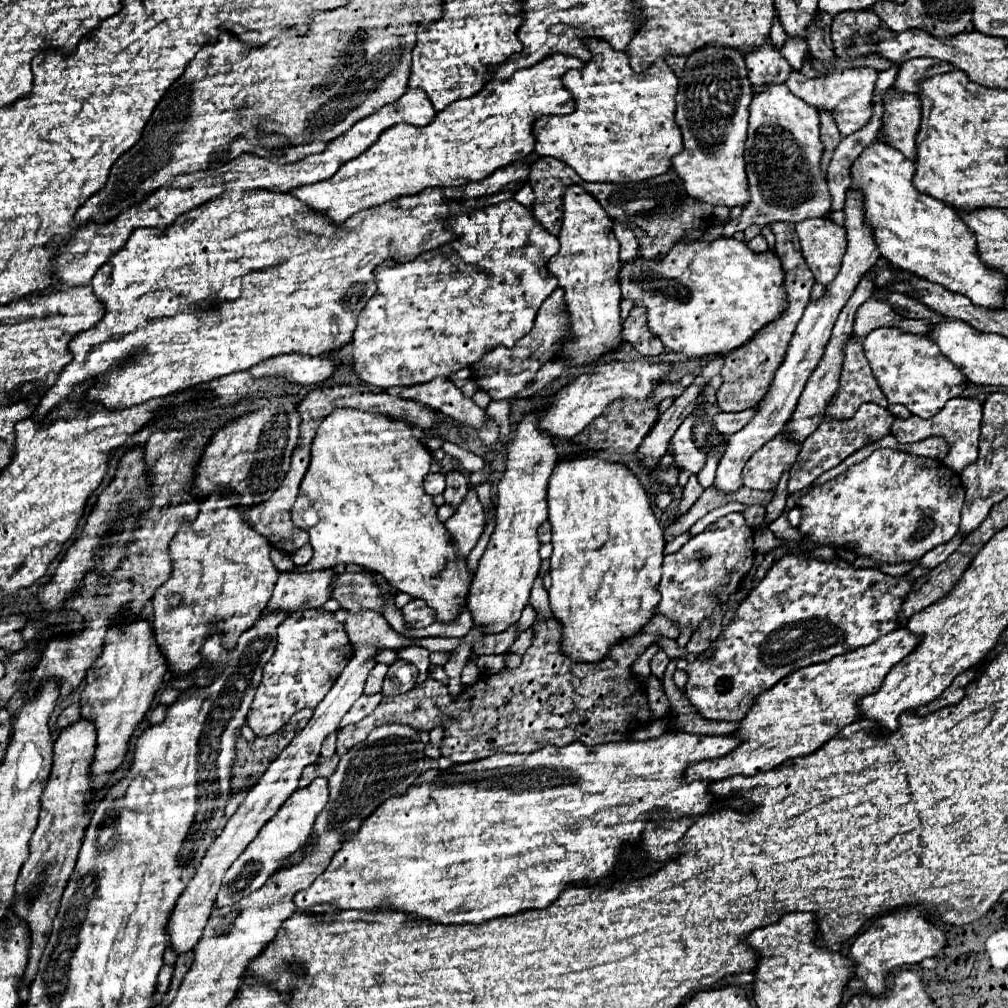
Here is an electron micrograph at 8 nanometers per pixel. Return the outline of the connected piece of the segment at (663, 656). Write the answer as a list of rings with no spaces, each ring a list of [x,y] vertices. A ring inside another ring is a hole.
[[[660,650],[650,662],[651,674],[655,675],[662,681],[663,674],[669,662],[670,658],[667,654],[663,650]]]

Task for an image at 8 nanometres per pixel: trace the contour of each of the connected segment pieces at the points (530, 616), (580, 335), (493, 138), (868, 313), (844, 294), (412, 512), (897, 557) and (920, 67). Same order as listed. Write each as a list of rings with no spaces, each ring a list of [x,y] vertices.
[[[525,606],[525,610],[523,610],[523,614],[521,614],[521,618],[519,618],[519,632],[523,632],[523,630],[527,630],[533,622],[535,622],[535,610],[533,610],[533,606]]]
[[[577,184],[565,188],[563,224],[557,238],[561,248],[547,262],[547,270],[557,276],[559,286],[563,286],[565,306],[571,316],[569,340],[559,358],[569,358],[571,366],[583,366],[599,360],[601,354],[619,348],[623,342],[623,338],[619,338],[619,328],[623,324],[619,318],[621,290],[617,284],[619,242],[613,234],[613,220],[609,214]]]
[[[555,54],[527,70],[515,72],[509,80],[487,82],[475,96],[457,100],[443,112],[437,112],[437,118],[423,128],[409,124],[387,128],[367,152],[347,160],[335,176],[293,188],[289,194],[307,204],[313,212],[329,216],[337,226],[365,208],[385,204],[405,194],[417,194],[427,186],[463,186],[483,180],[495,170],[523,160],[533,152],[535,140],[531,136],[531,124],[537,118],[571,112],[575,104],[559,76],[581,66],[581,60]]]
[[[867,300],[863,306],[859,306],[855,314],[853,334],[859,338],[865,338],[871,330],[879,326],[899,328],[903,332],[915,332],[915,334],[927,334],[929,326],[925,320],[911,320],[895,314],[889,304],[883,304],[883,300]]]
[[[847,196],[847,200],[845,200],[845,230],[847,230],[849,246],[847,246],[847,254],[843,258],[839,276],[833,280],[833,284],[827,286],[825,296],[809,302],[803,318],[799,320],[799,324],[795,328],[795,334],[789,342],[785,360],[777,368],[773,382],[771,382],[767,394],[763,396],[763,400],[759,402],[755,416],[751,418],[751,422],[745,428],[735,432],[727,440],[727,450],[725,450],[723,458],[719,460],[717,478],[715,478],[715,488],[719,488],[721,492],[735,492],[737,488],[743,486],[743,482],[741,482],[743,464],[753,456],[753,452],[757,452],[767,440],[771,440],[771,436],[779,434],[783,424],[791,418],[791,412],[795,410],[795,404],[803,392],[807,378],[815,370],[819,356],[823,356],[823,348],[831,336],[831,328],[833,328],[843,304],[847,304],[847,300],[849,300],[851,292],[855,290],[855,286],[859,284],[861,276],[871,266],[875,266],[879,260],[879,250],[875,248],[875,242],[871,242],[871,232],[867,232],[867,228],[863,228],[863,208],[859,208],[859,200],[855,200],[855,196]]]
[[[337,408],[325,416],[311,442],[311,462],[291,510],[293,522],[311,536],[309,542],[315,554],[307,566],[296,567],[294,571],[311,572],[337,564],[357,564],[379,572],[395,590],[423,598],[435,608],[437,620],[451,622],[465,606],[471,574],[467,572],[467,562],[457,560],[447,530],[435,516],[437,508],[433,506],[433,498],[423,492],[423,478],[429,466],[429,450],[415,438],[413,428],[401,420],[357,408]]]
[[[893,448],[875,450],[869,458],[853,464],[837,478],[815,486],[801,498],[799,532],[821,546],[845,546],[855,556],[865,556],[877,566],[917,562],[931,548],[949,542],[959,530],[959,514],[965,500],[965,488],[957,472],[951,472],[941,460],[899,452]]]
[[[913,58],[913,60],[907,60],[899,68],[899,74],[895,78],[893,88],[899,88],[899,92],[917,92],[919,80],[929,78],[933,74],[945,74],[945,72],[951,72],[951,70],[953,70],[953,64],[947,64],[943,60]]]

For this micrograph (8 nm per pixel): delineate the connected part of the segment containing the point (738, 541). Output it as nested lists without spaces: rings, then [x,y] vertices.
[[[727,514],[707,526],[701,534],[693,536],[675,554],[663,560],[663,576],[657,584],[661,602],[655,608],[657,616],[665,616],[677,624],[679,630],[691,628],[695,632],[703,620],[713,616],[719,608],[727,606],[729,598],[739,590],[741,580],[753,566],[753,528],[747,526],[743,514]]]

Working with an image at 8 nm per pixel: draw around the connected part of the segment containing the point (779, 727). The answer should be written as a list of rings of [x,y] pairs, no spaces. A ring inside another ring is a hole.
[[[905,628],[893,630],[887,636],[879,638],[871,646],[851,650],[847,654],[835,656],[829,662],[819,662],[813,666],[799,668],[779,680],[771,690],[759,694],[751,704],[747,716],[739,722],[739,728],[733,732],[741,740],[739,748],[733,748],[729,754],[695,762],[685,770],[685,780],[725,780],[731,776],[755,776],[759,772],[773,770],[787,758],[807,756],[823,746],[831,736],[841,728],[859,718],[855,700],[879,690],[891,666],[919,642],[917,636],[911,636]]]

